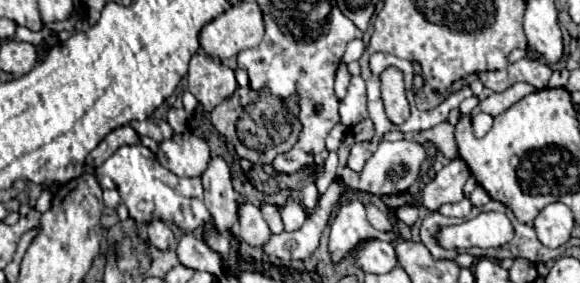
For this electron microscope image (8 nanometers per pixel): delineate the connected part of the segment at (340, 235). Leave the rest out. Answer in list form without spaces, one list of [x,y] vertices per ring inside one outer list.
[[[349,198],[347,204],[337,208],[337,214],[331,222],[331,236],[329,236],[329,252],[333,262],[339,262],[345,254],[349,254],[361,240],[365,238],[387,238],[393,240],[391,234],[373,232],[369,222],[365,220],[365,206],[357,198]]]

